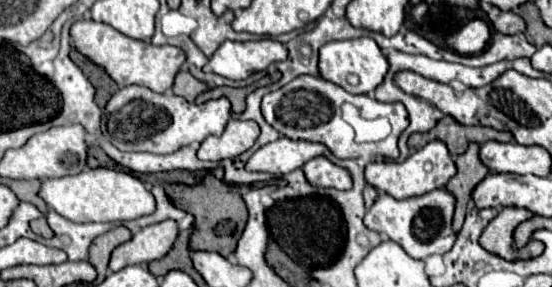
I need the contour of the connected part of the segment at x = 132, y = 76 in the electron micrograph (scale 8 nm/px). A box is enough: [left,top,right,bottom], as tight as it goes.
[69,20,185,92]

